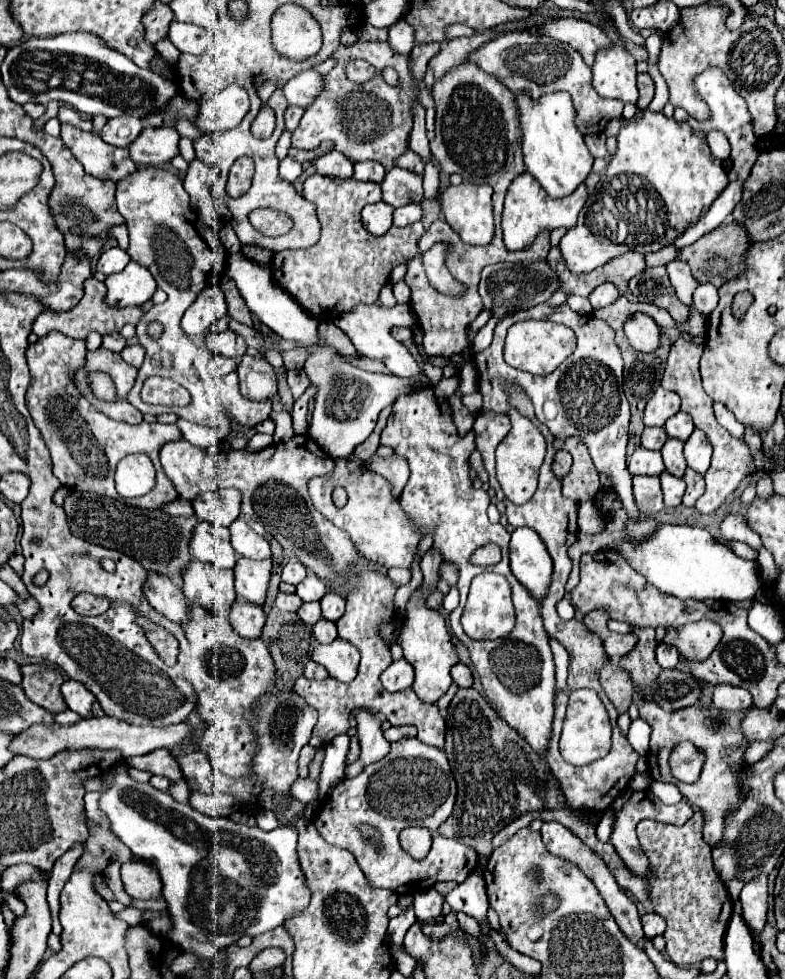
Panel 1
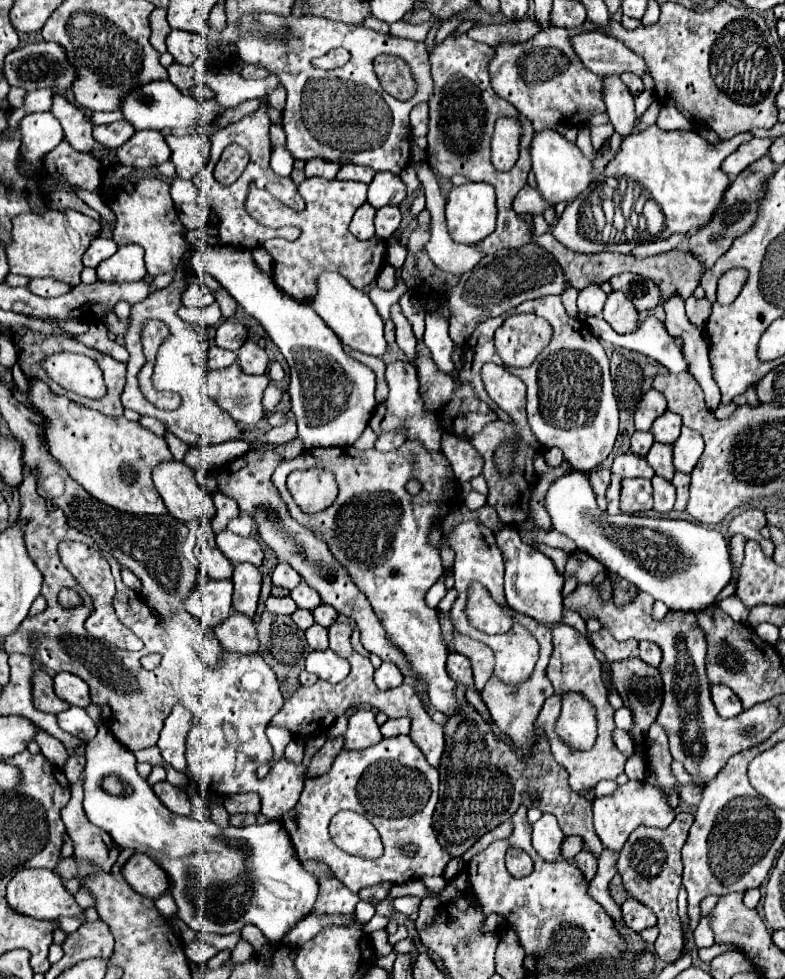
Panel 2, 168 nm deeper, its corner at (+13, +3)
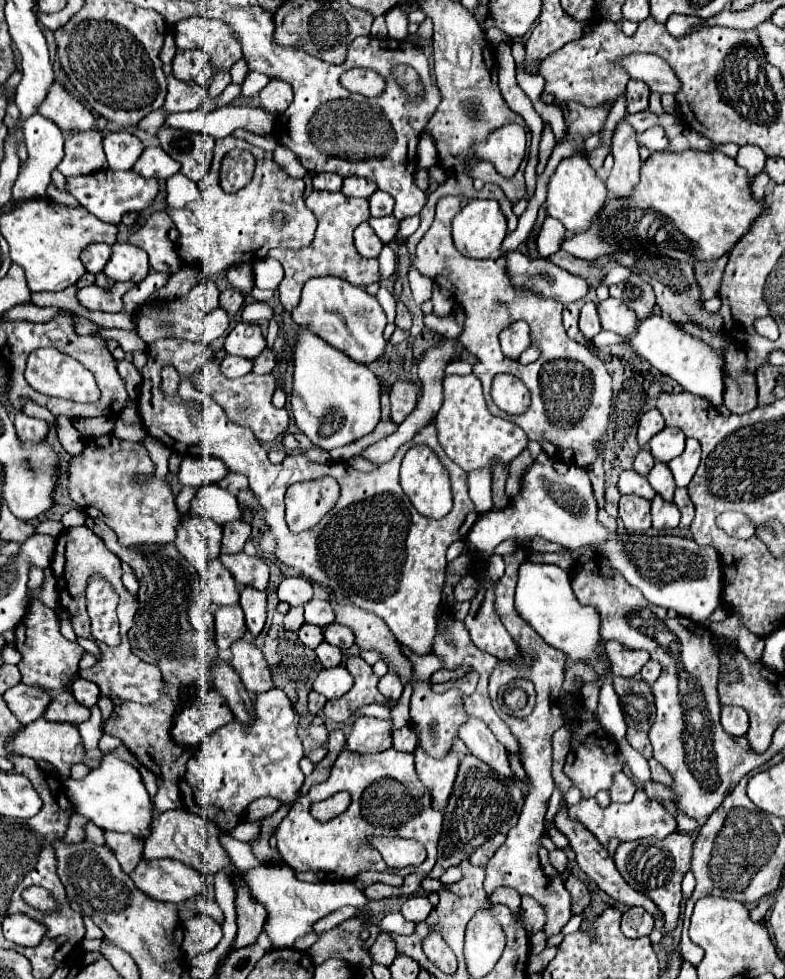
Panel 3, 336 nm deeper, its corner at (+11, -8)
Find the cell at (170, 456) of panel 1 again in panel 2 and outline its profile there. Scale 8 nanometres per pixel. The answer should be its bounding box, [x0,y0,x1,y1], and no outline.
[152,460,215,526]

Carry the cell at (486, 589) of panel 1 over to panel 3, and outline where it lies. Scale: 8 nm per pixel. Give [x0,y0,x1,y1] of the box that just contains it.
[484,547,572,937]

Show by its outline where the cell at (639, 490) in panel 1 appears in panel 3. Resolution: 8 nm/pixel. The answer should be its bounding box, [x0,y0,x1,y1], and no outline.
[620,495,650,533]

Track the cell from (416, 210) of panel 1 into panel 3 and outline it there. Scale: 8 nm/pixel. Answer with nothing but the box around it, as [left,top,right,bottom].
[368,217,398,243]

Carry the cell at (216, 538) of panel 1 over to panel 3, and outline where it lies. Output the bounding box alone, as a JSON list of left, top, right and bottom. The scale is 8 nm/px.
[208,559,240,607]

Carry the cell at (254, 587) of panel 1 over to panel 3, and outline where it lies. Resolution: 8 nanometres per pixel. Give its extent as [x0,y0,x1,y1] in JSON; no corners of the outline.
[240,587,266,637]

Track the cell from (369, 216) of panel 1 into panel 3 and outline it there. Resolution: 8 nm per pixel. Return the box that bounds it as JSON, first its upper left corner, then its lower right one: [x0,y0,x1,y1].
[354,223,384,257]

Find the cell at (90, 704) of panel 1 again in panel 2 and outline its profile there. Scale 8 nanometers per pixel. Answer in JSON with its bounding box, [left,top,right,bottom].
[54,672,90,708]

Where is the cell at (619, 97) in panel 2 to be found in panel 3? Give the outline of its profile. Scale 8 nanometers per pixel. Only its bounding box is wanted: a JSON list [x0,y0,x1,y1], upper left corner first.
[606,121,642,199]

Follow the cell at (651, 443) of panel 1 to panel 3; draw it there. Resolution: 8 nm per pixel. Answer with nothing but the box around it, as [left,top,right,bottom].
[634,449,654,475]

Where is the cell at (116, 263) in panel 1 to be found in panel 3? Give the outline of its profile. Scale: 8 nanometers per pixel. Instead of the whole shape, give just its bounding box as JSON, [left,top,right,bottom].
[80,243,112,273]

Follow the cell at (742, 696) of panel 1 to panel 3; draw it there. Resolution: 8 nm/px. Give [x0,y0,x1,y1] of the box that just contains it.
[722,707,748,737]

